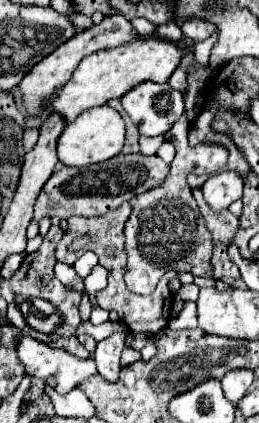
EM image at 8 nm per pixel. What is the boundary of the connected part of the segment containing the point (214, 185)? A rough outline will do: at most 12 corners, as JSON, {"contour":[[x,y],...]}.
{"contour":[[235,171],[209,177],[203,197],[215,211],[241,199],[243,179]]}

